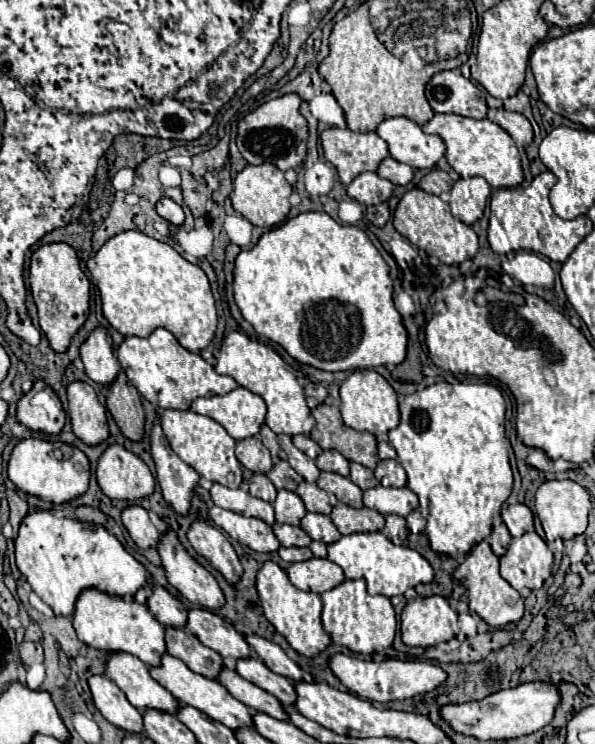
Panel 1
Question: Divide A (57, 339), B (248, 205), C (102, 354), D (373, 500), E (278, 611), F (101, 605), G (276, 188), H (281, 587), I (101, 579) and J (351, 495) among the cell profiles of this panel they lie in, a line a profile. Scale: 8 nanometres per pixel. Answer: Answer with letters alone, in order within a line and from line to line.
A
B G
C
D
E H
F
I
J

